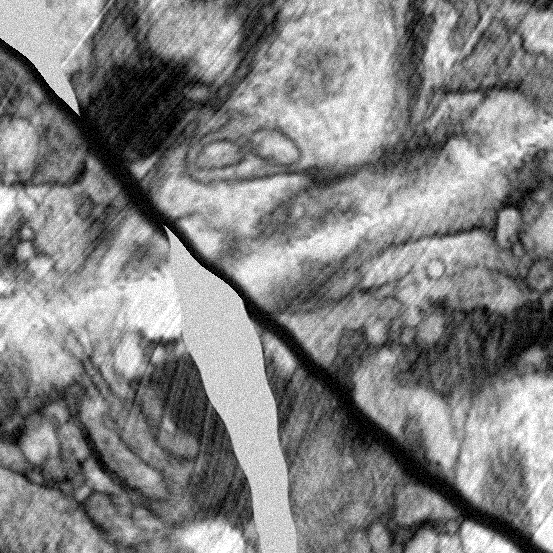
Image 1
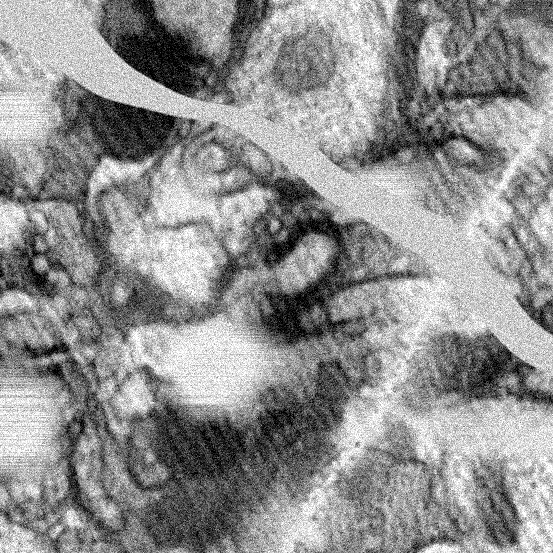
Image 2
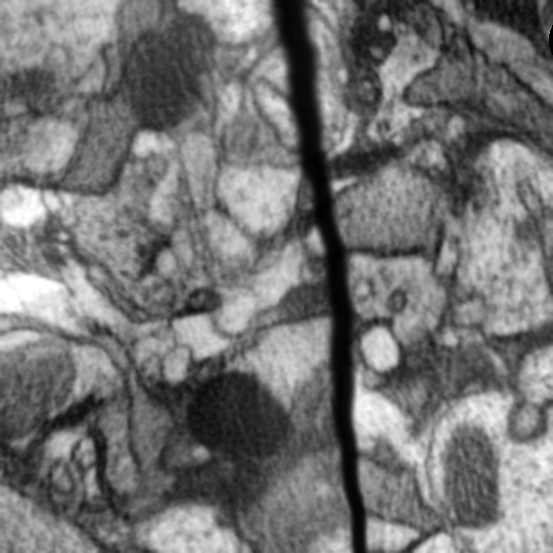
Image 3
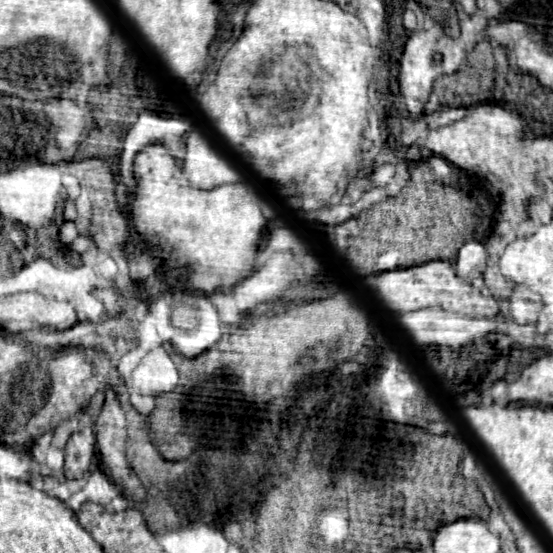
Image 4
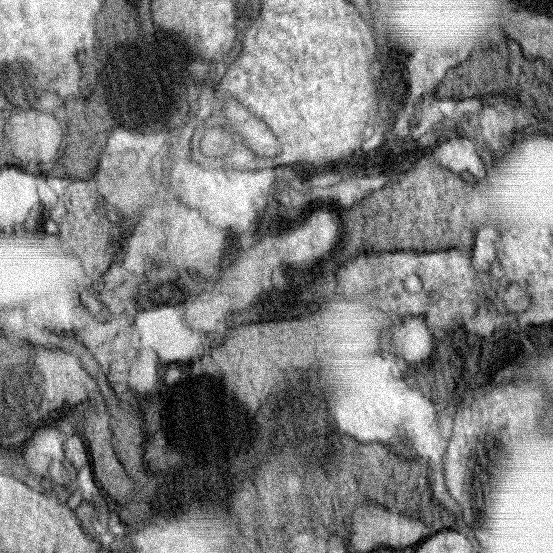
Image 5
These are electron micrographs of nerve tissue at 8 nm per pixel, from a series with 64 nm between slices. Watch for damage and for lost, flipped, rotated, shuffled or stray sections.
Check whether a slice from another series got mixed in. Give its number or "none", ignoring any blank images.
none

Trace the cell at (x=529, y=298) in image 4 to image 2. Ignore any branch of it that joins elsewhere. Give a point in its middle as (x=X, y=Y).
(x=547, y=269)

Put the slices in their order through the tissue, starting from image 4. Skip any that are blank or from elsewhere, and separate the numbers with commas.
4, 2, 1, 5, 3

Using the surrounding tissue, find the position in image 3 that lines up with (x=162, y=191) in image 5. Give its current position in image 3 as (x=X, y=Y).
(x=198, y=200)

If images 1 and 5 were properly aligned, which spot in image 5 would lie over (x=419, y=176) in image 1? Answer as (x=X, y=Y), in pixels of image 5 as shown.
(x=405, y=177)

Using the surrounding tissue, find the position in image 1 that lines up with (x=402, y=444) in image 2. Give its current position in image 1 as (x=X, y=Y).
(x=417, y=440)

